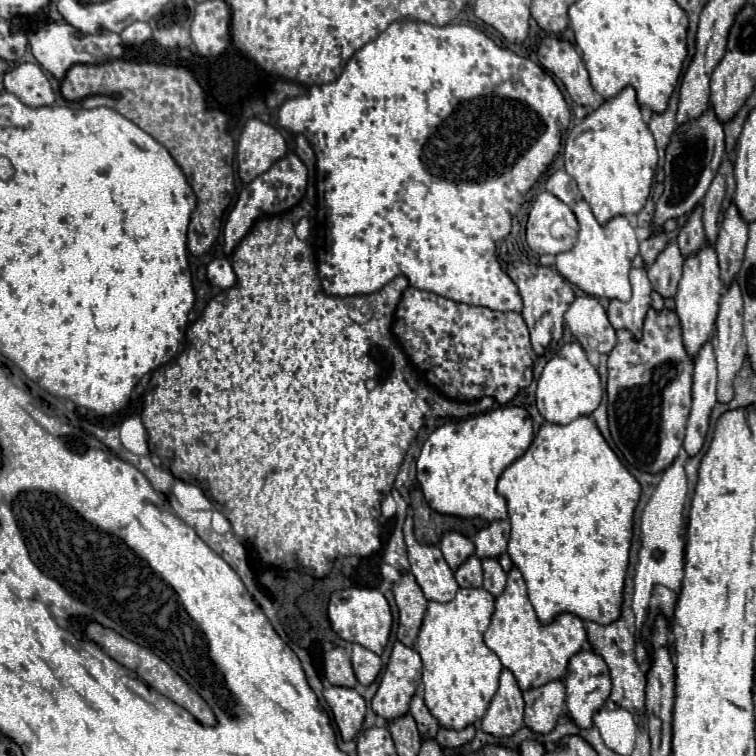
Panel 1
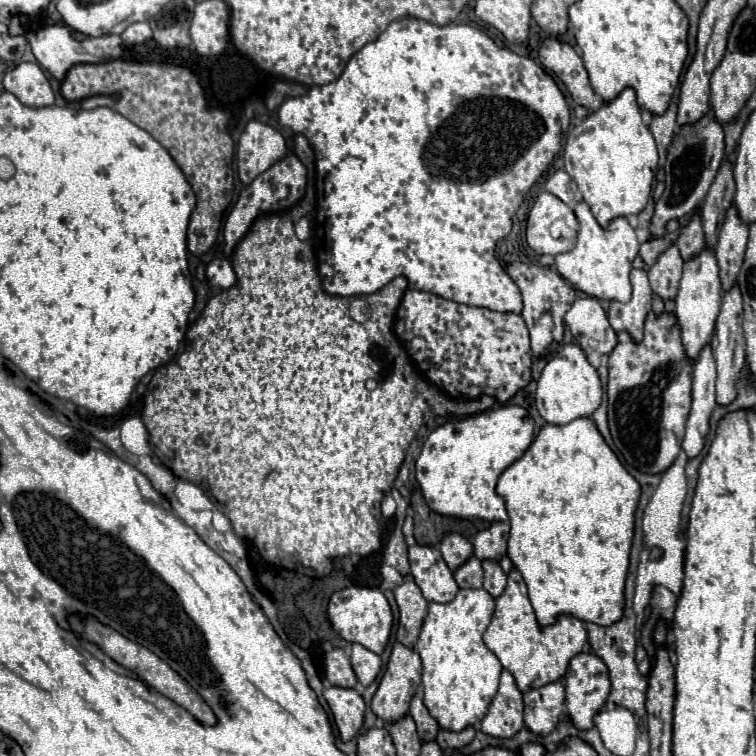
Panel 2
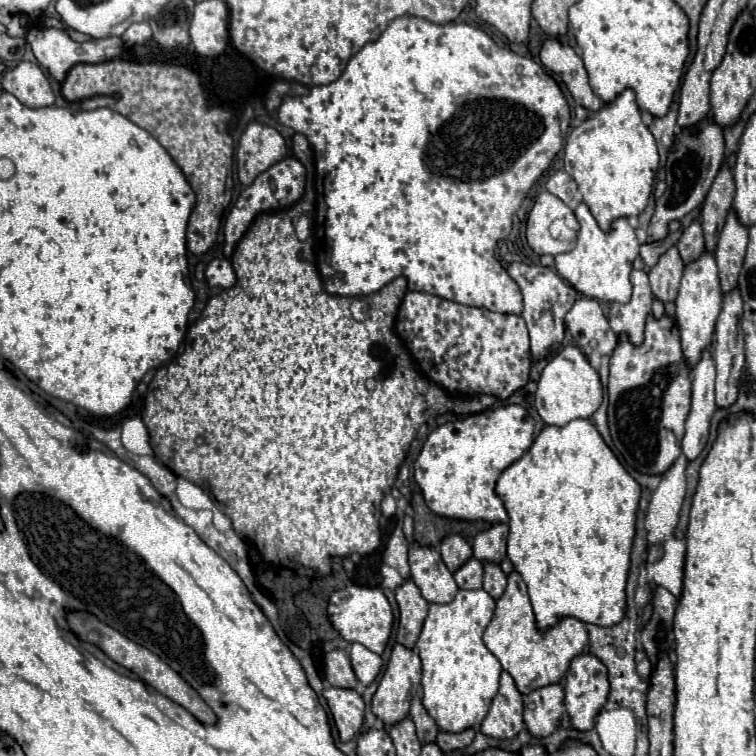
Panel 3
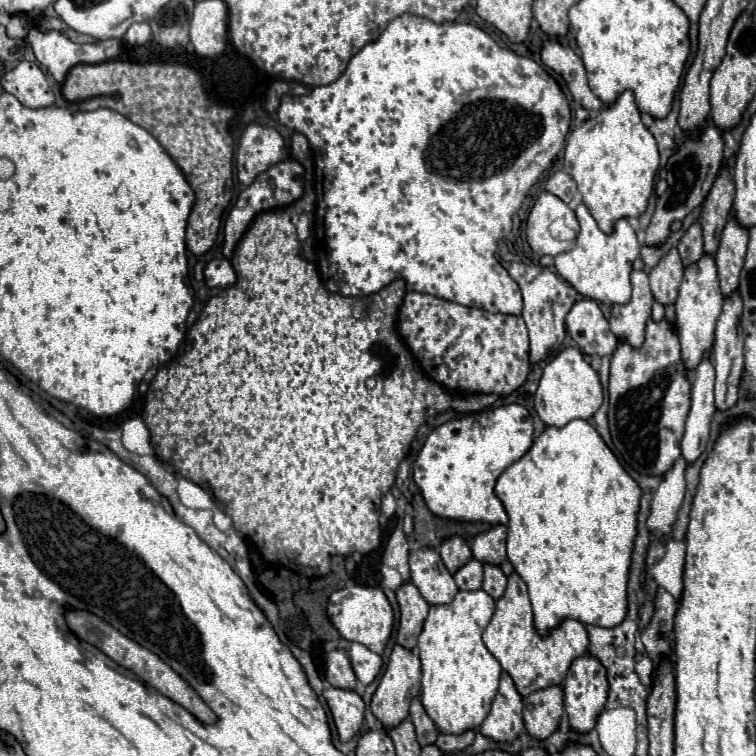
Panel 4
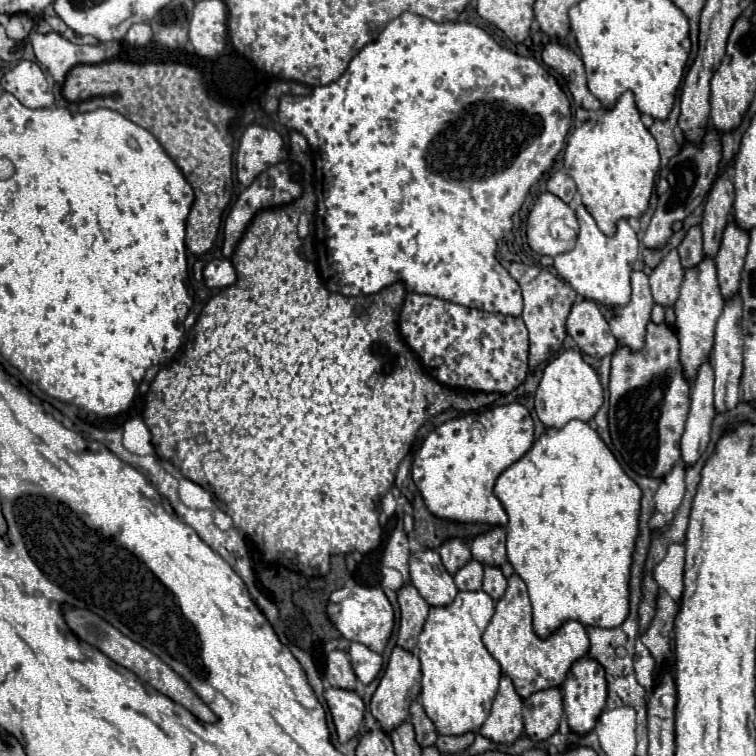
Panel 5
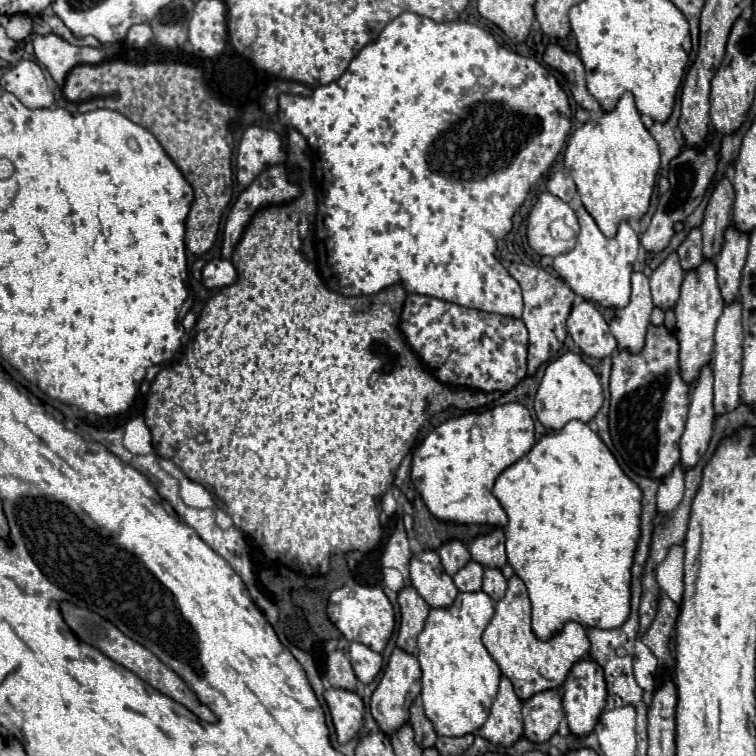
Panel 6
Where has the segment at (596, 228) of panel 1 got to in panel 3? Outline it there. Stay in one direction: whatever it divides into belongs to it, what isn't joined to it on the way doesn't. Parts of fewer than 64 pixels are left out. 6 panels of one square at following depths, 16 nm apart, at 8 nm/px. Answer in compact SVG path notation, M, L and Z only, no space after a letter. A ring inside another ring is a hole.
M580 202L576 206L574 214L580 222L578 242L576 242L574 250L570 250L568 254L556 256L558 274L564 280L568 280L578 292L582 292L590 298L604 300L604 302L628 302L630 294L632 294L628 276L632 270L632 262L640 250L634 228L628 224L626 218L618 218L610 224L610 230L602 230L598 226L598 222L594 220L590 208L584 202Z

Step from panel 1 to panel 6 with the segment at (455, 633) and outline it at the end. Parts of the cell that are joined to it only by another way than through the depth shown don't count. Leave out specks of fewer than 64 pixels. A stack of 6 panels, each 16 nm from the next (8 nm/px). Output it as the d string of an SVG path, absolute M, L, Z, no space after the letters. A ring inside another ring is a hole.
M458 592L456 600L448 608L432 608L424 630L418 636L418 660L422 666L422 706L426 716L432 720L438 736L464 736L476 732L488 718L492 700L498 692L500 666L488 654L482 644L482 632L494 614L494 602L486 592Z

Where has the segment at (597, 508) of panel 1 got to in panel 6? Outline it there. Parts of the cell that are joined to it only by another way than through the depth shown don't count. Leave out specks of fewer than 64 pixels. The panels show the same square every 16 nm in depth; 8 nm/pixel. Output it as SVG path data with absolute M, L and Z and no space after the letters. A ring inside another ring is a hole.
M580 420L558 432L548 430L526 456L498 476L492 492L508 514L508 562L528 588L534 634L548 640L570 620L594 628L624 624L630 612L630 568L640 536L642 490L624 474L600 436Z

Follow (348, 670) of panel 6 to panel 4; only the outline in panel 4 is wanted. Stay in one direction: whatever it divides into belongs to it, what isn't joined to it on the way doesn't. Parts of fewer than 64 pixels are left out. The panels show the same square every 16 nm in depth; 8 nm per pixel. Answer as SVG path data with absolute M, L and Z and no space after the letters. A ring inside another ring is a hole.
M344 650L328 652L326 660L326 680L336 688L356 688L356 674L350 666L350 658Z

